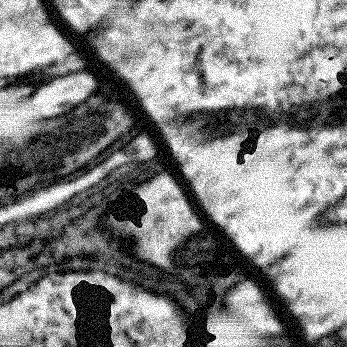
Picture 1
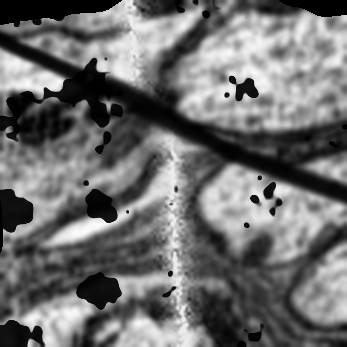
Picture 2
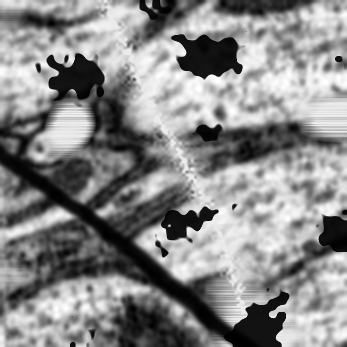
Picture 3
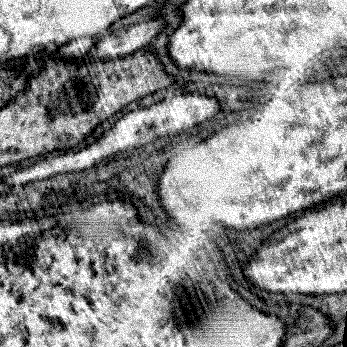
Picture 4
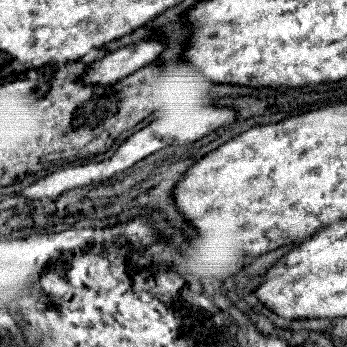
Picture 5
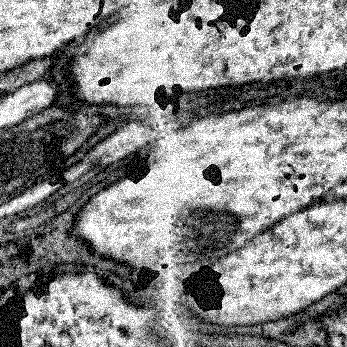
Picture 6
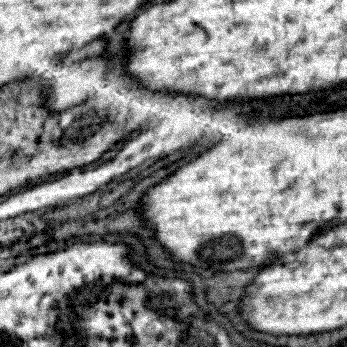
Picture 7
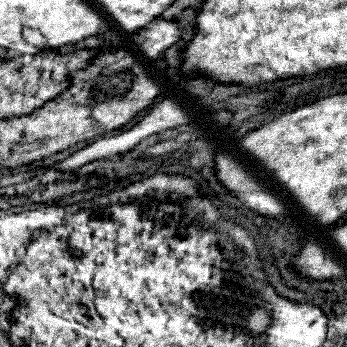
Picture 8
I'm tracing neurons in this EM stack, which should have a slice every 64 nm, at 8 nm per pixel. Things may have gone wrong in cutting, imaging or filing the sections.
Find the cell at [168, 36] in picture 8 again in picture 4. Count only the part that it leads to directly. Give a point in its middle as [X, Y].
[128, 41]

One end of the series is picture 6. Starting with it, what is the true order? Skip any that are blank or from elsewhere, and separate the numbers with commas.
6, 1, 3, 7, 2, 5, 4, 8

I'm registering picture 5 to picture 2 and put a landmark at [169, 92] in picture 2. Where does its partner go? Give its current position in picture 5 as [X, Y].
[162, 40]

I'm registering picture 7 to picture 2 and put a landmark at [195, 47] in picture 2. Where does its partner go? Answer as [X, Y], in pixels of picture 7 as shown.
[179, 2]

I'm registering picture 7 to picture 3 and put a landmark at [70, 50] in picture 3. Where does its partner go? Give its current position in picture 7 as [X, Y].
[55, 5]

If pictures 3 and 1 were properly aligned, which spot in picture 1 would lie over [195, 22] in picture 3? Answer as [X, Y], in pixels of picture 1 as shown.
[174, 2]

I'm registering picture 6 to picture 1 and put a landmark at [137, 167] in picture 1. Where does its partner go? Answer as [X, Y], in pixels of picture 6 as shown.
[118, 166]

